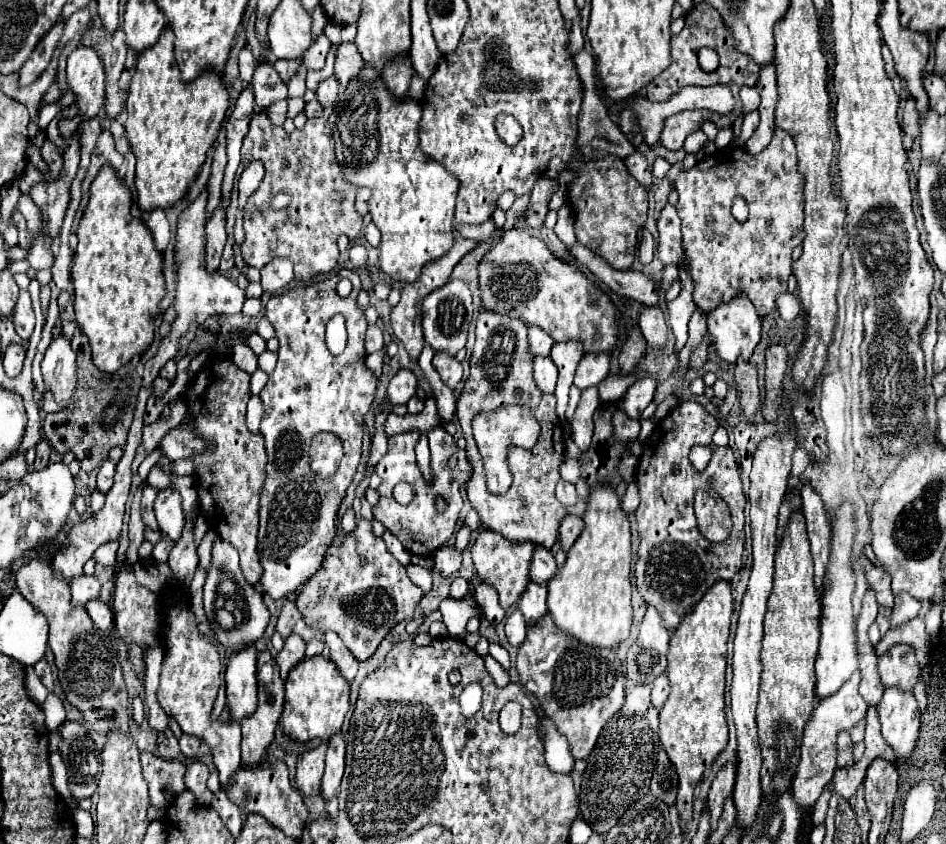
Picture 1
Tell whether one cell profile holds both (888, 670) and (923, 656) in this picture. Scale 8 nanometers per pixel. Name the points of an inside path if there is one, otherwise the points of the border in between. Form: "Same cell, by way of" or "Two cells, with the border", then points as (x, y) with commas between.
Two cells, with the border (878, 660), (891, 647), (898, 644), (909, 644), (916, 648), (916, 656), (922, 668)

